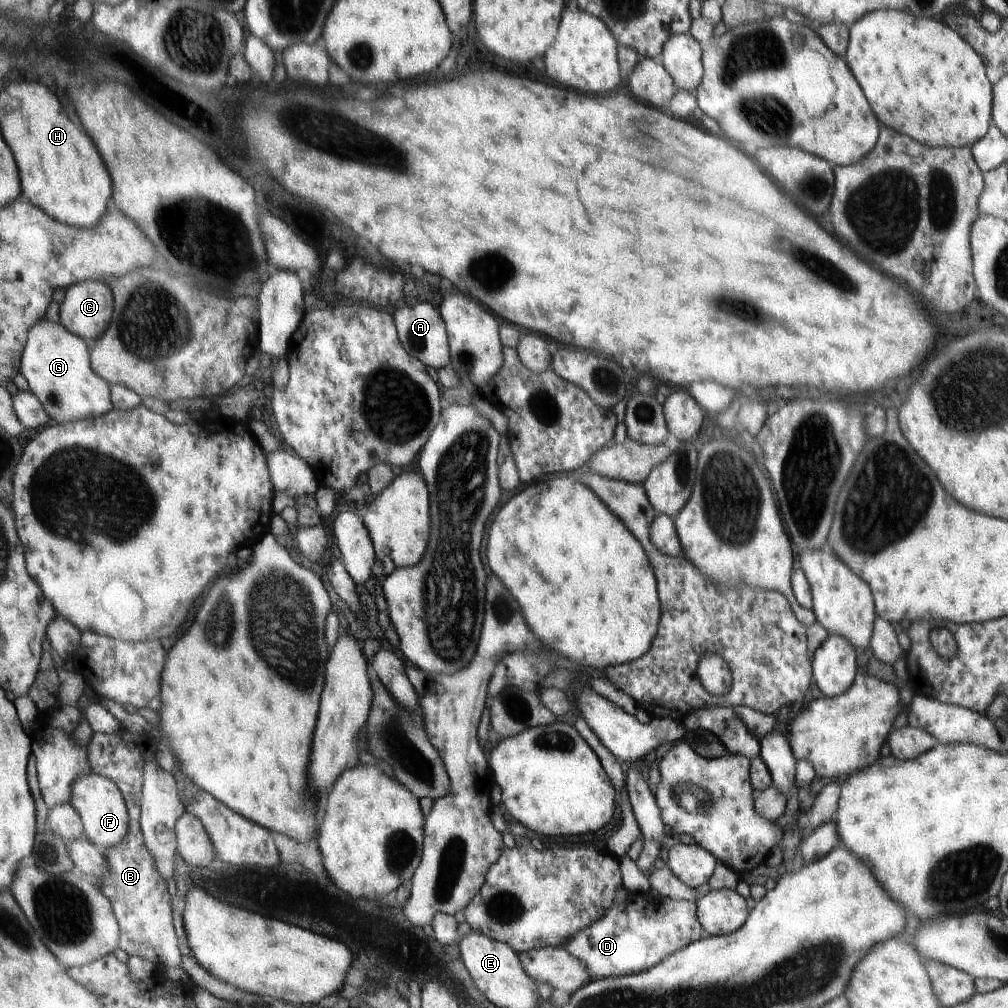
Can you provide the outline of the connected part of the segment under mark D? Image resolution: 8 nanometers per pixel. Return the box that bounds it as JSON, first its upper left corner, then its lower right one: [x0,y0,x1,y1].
[564,892,706,980]

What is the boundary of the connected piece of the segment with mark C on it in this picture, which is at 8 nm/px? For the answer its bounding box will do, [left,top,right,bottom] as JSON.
[61,281,115,345]

